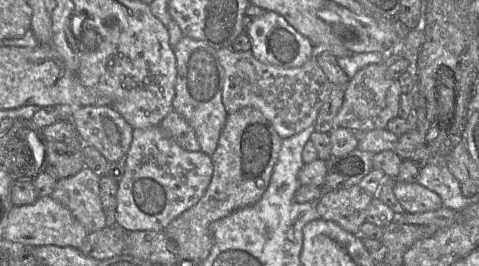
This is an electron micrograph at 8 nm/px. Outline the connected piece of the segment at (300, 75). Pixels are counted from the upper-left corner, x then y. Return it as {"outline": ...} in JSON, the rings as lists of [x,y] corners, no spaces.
{"outline":[[[222,48],[217,50],[217,54],[224,70],[222,100],[226,112],[231,114],[244,107],[257,109],[282,139],[314,126],[322,105],[335,86],[314,58],[301,67],[284,69],[260,62],[251,51]]]}

